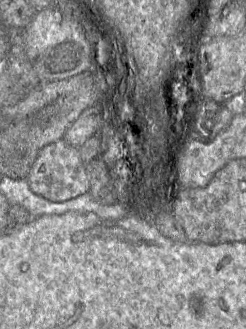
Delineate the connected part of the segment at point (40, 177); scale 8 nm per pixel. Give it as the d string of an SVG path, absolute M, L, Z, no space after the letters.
M64 139L47 144L39 151L27 180L34 193L54 202L75 198L88 192L90 188L79 148L70 145Z

